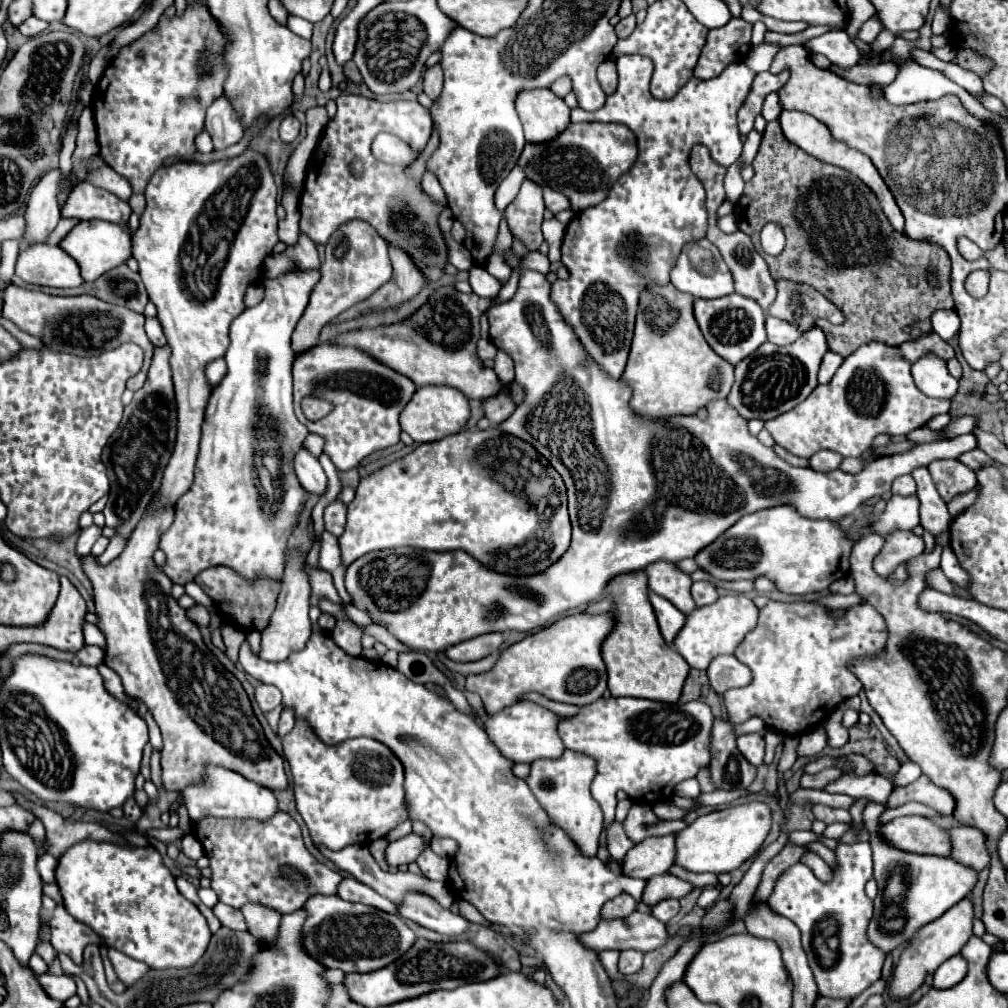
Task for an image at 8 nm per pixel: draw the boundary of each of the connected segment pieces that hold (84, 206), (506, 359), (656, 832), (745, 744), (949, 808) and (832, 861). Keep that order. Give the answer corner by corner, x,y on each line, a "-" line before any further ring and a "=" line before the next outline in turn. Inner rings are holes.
81,182
81,186
73,188
65,208
63,218
79,218
79,220
107,220
115,224
127,224
131,216
131,206
117,198
115,194
93,186
91,182
=
497,350
495,370
497,370
501,382
505,382
505,384
511,384
511,382
513,382
513,360
511,360
511,356
505,354
503,350
=
633,802
633,806
629,808
629,814
623,822
623,830
625,834
637,844
645,838
651,836
667,836
667,834
677,834
679,830
683,830
687,824
685,820
673,820
673,822
663,822
659,820
651,806
645,802
=
745,734
737,738
737,750
753,764
761,766
763,764
763,754
765,754
765,740
759,734
=
921,776
919,780
903,786
903,788
893,788
891,796
887,798
887,808
897,808
905,802
921,802
931,808
935,808
939,814
953,814
955,810
955,798
951,792
935,786
927,776
=
812,842
807,845
805,845
805,848
808,851
812,851
821,858
831,867
833,868
836,865
836,857
834,854
834,851
826,847
825,845
821,844
820,842

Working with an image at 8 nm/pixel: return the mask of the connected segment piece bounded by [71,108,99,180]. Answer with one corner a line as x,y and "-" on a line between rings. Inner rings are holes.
85,108
78,120
76,148
72,155
72,172
75,178
85,180
87,168
83,161
99,151
96,123
91,108

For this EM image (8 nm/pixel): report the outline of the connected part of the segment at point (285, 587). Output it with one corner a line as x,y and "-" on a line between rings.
299,548
289,550
289,560
285,566
285,574
281,580
281,592
277,598
277,608
271,616
269,628
263,630
261,634
261,658
267,662
283,662
293,650
301,650
303,644
311,636
311,622
309,622
309,594
311,594
311,584
309,576
305,572
305,556

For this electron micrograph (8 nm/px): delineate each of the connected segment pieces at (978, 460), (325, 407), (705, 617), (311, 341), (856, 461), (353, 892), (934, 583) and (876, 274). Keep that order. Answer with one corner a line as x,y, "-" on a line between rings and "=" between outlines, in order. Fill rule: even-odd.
975,448
975,450
971,450
971,452
965,452
961,458
959,458
965,466
969,466
971,470
979,470
979,468
983,468
987,462
993,462
983,450
979,450
979,448
=
309,396
309,398
303,400
303,414
305,414
309,420
321,420
321,418
325,418
329,412
331,412
331,404
325,402
325,400
321,400
321,398
=
725,594
715,604
695,608
687,616
683,630
675,636
673,646
687,660
691,668
705,670
715,656
735,652
745,634
757,626
757,614
759,614
757,606
745,594
=
351,220
343,224
327,242
327,260
321,264
321,278
311,292
307,310
293,332
293,352
299,354
319,344
319,332
329,320
333,320
353,304
369,298
389,278
391,262
387,242
383,242
383,238
367,222
=
847,458
841,462
839,466
843,472
849,472
849,474
857,474
861,468
865,468
865,460
863,458
=
343,878
343,882
339,884
339,890
337,890
337,896
347,902
361,902
361,904
369,904
379,910
385,910
389,914
397,914
397,908
391,900
383,898
381,894
377,894
369,886
357,882
355,878
=
941,568
929,570
929,572
925,574
925,580
927,580
927,584
929,584
933,590
939,590
939,592
943,592
943,594
951,594
951,596
955,596
955,592
953,592
953,584
945,578
945,574
943,574
=
779,120
767,122
767,128
763,132
763,140
759,144
757,156
753,160
755,176
745,184
745,192
735,204
735,218
741,232
749,234
757,252
765,258
765,262
771,264
783,272
783,278
793,282
805,282
815,286
829,302
833,302
837,308
845,314
845,324
831,326
825,324
825,320
817,322
827,332
827,344
829,350
849,356
867,342
885,342
889,346
899,346
907,342
909,338
917,338
931,330
929,316
943,308
953,310
953,298
949,288
949,272
951,262
947,252
941,246
935,246
933,242
919,242
913,238
907,238
905,234
899,234
883,214
877,196
873,194
867,184
863,184
857,176
851,172
831,166
825,162
819,162
817,158
811,158
807,152
797,148
795,144
787,142
783,138
783,130
779,126
-
767,222
779,222
787,236
787,246
779,256
769,256
763,252
759,244
759,232
-
801,260
801,268
797,270
793,264
-
935,266
939,284
931,286
927,280
927,268
-
903,326
911,326
911,334
903,332

